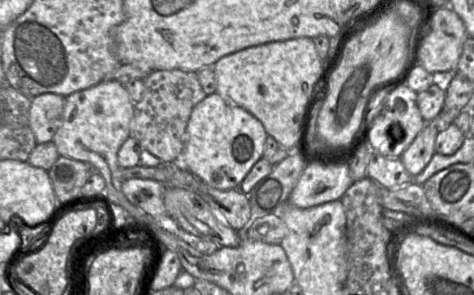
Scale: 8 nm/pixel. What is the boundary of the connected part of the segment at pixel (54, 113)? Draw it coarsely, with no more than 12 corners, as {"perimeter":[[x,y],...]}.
{"perimeter":[[64,97],[31,98],[29,125],[37,144],[61,126]]}

